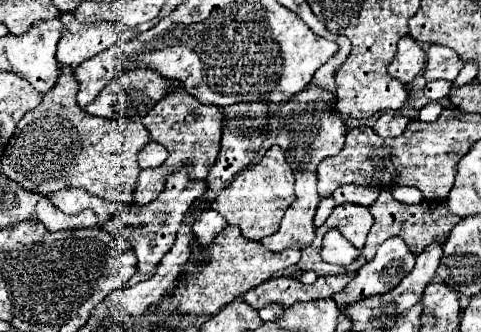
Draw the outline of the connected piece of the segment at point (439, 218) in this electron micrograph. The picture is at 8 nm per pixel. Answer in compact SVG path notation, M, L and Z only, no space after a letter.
M381 191L379 199L369 207L371 215L375 219L369 235L367 235L367 243L365 243L365 259L371 261L375 257L377 247L391 235L399 235L405 239L405 243L411 247L411 251L415 255L419 255L435 237L439 237L441 241L447 239L449 231L453 229L455 223L459 223L459 217L453 215L443 201L421 201L419 205L405 205L393 199L393 195L389 191Z

